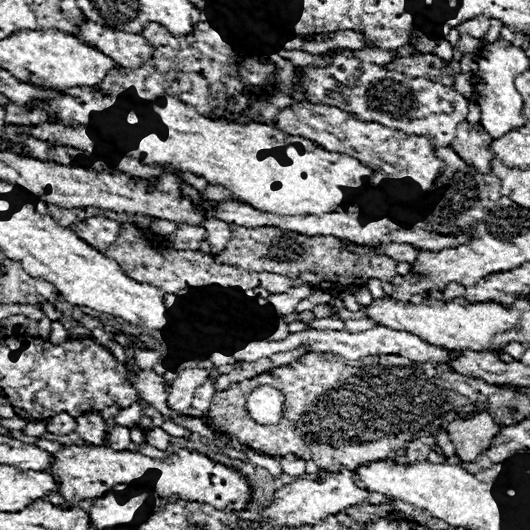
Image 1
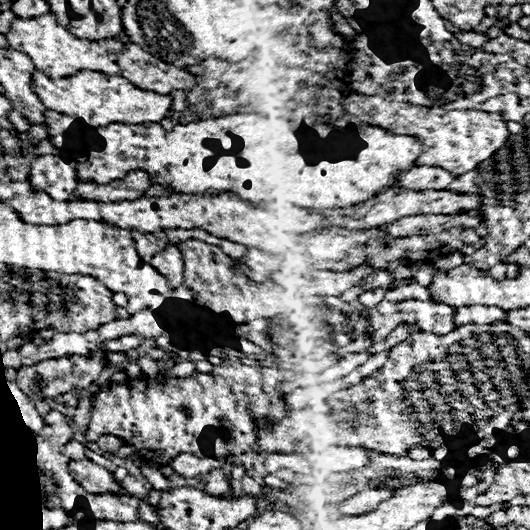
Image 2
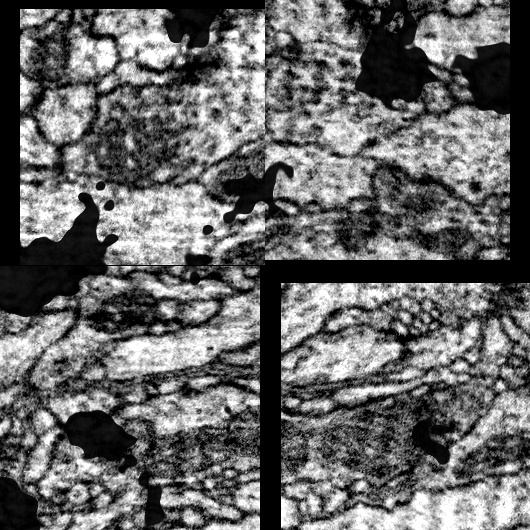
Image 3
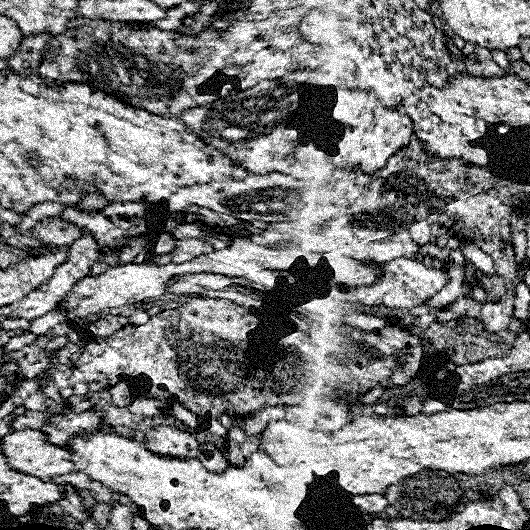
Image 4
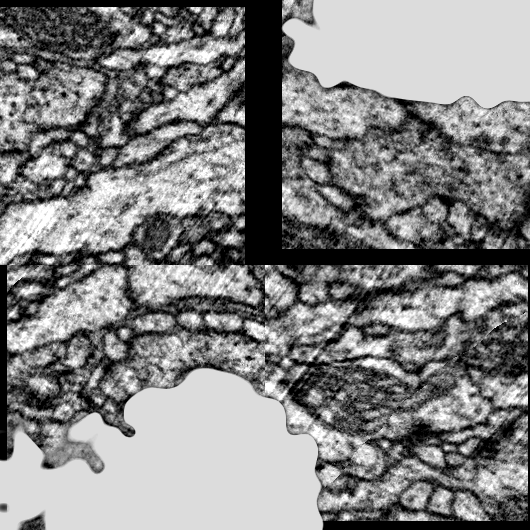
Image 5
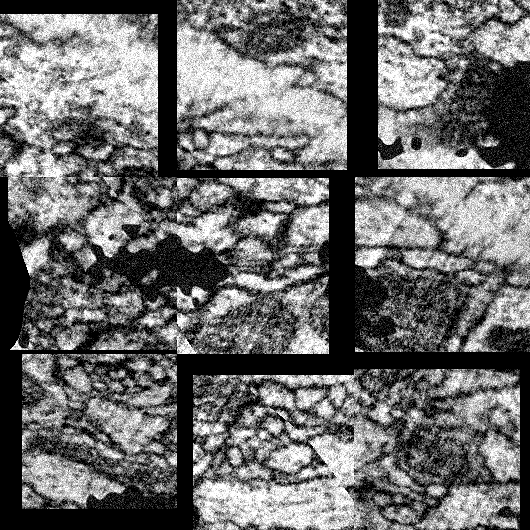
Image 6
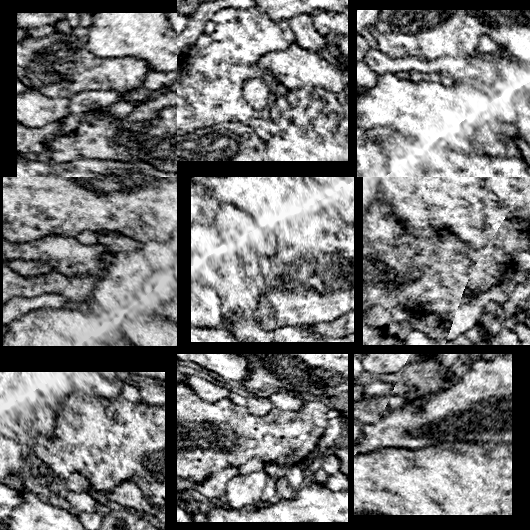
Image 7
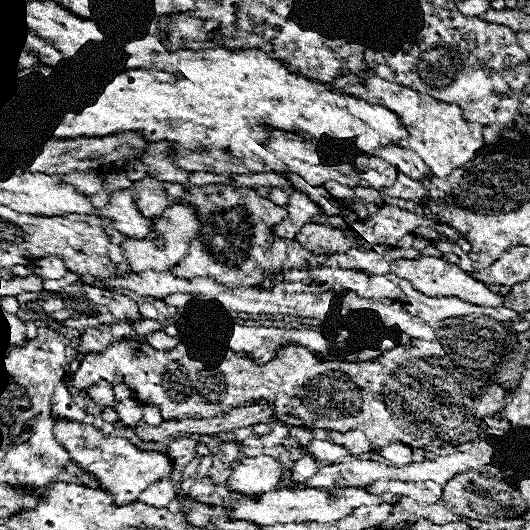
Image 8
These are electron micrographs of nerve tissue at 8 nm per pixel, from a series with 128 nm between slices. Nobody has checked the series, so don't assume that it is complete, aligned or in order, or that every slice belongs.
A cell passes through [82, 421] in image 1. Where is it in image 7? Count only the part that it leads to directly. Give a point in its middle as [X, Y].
[116, 525]

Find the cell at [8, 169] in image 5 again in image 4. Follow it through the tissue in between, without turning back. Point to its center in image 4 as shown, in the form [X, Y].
[255, 425]

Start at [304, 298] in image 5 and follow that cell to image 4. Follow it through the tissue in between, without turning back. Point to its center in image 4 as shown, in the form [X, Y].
[138, 8]

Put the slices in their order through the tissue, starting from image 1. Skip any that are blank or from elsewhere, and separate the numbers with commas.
1, 2, 8, 6, 3, 4, 7, 5

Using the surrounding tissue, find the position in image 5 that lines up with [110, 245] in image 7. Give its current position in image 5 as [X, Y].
[412, 446]

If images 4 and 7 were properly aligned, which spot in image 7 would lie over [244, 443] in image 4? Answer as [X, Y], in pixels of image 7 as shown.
[195, 497]

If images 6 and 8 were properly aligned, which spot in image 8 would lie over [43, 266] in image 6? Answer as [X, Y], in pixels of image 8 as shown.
[71, 284]

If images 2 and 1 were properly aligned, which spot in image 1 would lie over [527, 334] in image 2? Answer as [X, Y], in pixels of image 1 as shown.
[434, 369]

